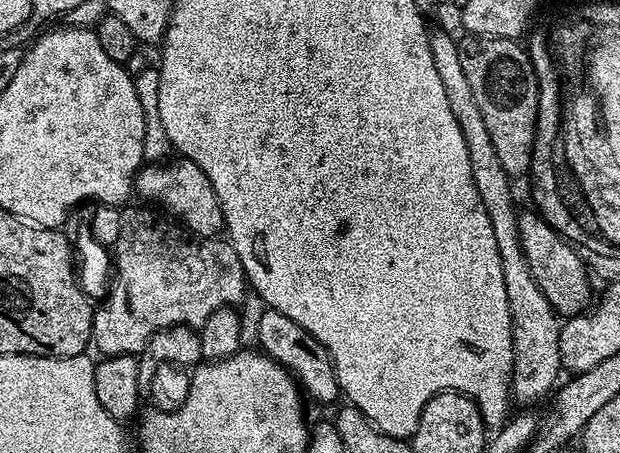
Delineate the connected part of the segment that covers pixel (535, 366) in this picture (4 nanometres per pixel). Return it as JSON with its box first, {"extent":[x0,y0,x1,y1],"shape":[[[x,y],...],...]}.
{"extent":[428,29,562,403],"shape":[[[433,29],[428,35],[428,40],[430,52],[434,56],[434,65],[438,68],[438,77],[441,78],[442,88],[446,91],[446,100],[450,103],[450,112],[454,112],[458,128],[462,128],[462,136],[466,136],[474,188],[478,188],[478,200],[482,200],[482,208],[486,208],[486,216],[490,216],[490,228],[494,228],[498,256],[502,256],[502,280],[506,283],[510,344],[514,348],[512,396],[517,403],[536,402],[544,397],[547,399],[557,385],[556,377],[562,374],[558,352],[558,336],[562,322],[554,307],[546,300],[546,296],[542,296],[542,288],[538,288],[538,280],[534,280],[530,272],[530,264],[526,264],[526,256],[522,252],[518,236],[520,214],[518,209],[516,210],[516,198],[512,195],[514,182],[498,160],[498,151],[490,141],[490,132],[486,129],[482,112],[479,111],[470,84],[466,81],[466,71],[462,68],[462,59],[458,57],[457,39],[452,39],[444,30]]]}

